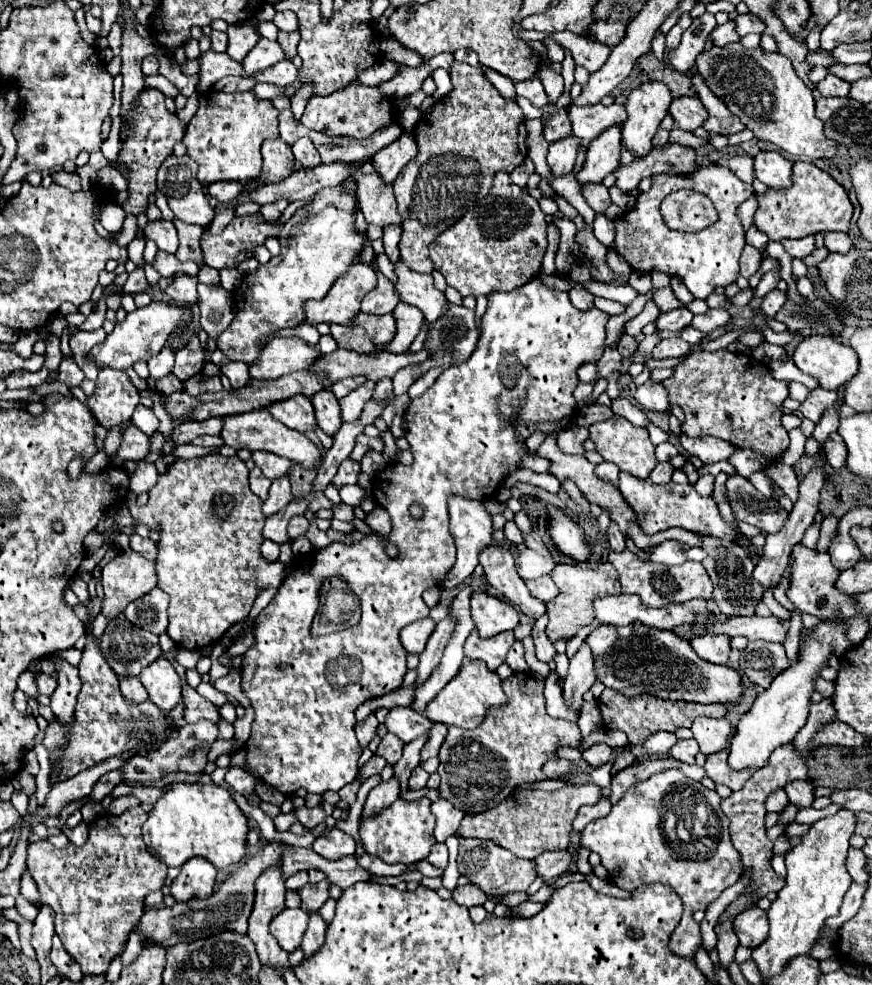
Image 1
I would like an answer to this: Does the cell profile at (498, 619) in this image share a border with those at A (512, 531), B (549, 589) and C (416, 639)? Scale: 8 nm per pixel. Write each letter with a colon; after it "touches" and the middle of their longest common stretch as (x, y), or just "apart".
A: apart
B: apart
C: apart

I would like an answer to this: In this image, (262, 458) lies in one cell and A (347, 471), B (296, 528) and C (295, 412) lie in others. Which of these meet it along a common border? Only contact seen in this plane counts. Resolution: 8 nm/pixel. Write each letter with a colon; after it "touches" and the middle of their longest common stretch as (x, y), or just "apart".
A: apart
B: apart
C: apart

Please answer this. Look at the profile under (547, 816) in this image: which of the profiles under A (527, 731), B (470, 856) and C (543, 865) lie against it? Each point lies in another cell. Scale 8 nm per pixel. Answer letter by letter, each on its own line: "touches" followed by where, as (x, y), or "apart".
A: touches (489, 808)
B: touches (505, 848)
C: touches (548, 851)

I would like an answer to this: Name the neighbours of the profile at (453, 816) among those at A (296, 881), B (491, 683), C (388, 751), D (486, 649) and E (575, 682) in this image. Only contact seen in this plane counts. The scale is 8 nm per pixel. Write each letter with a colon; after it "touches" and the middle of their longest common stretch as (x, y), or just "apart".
A: apart
B: apart
C: apart
D: apart
E: apart

